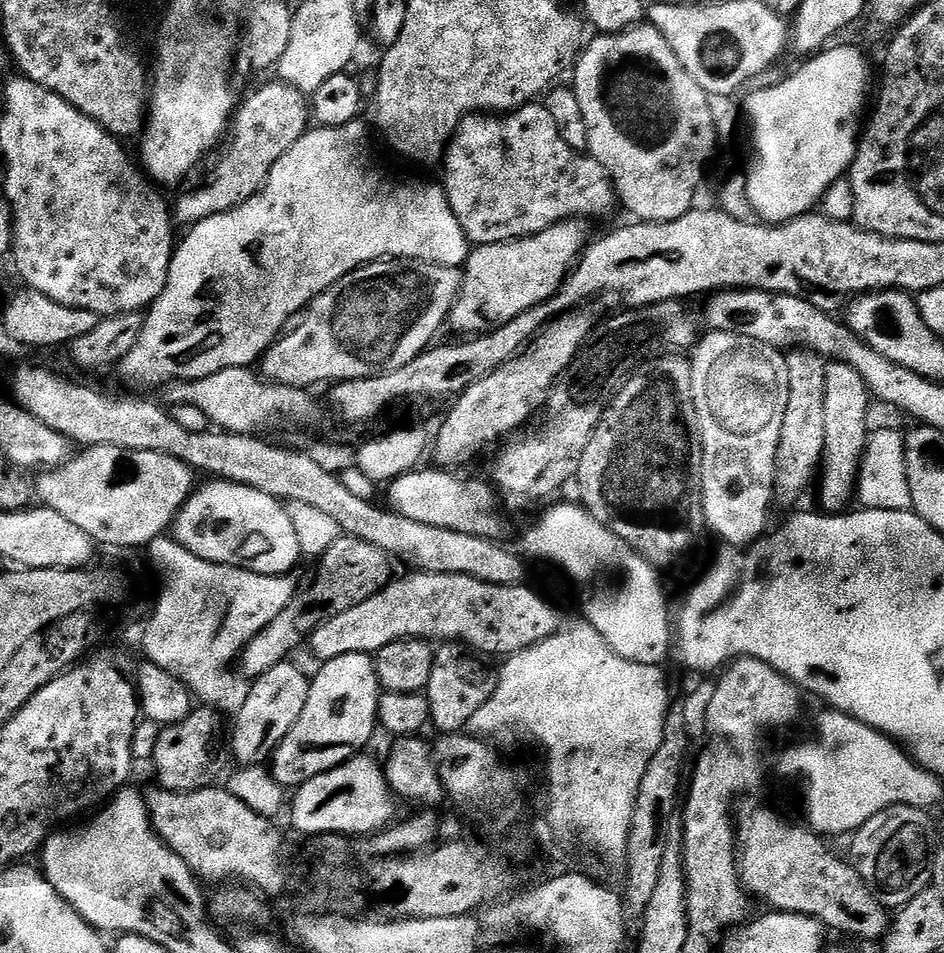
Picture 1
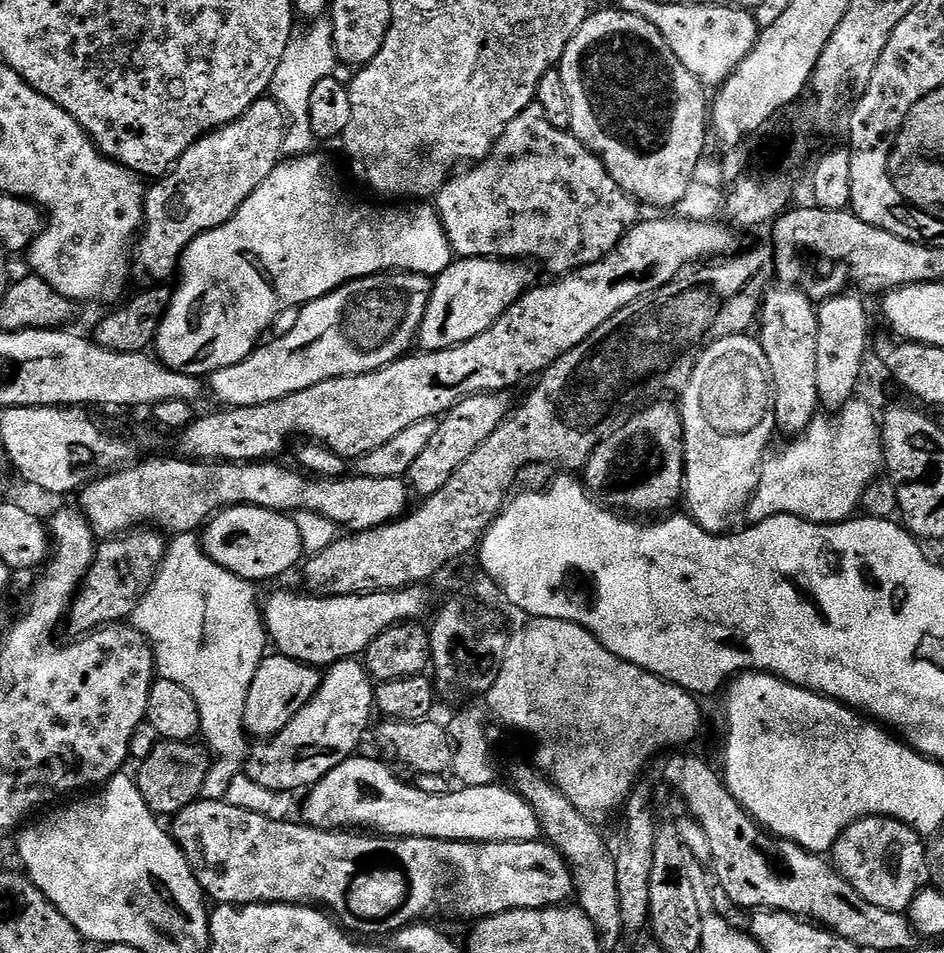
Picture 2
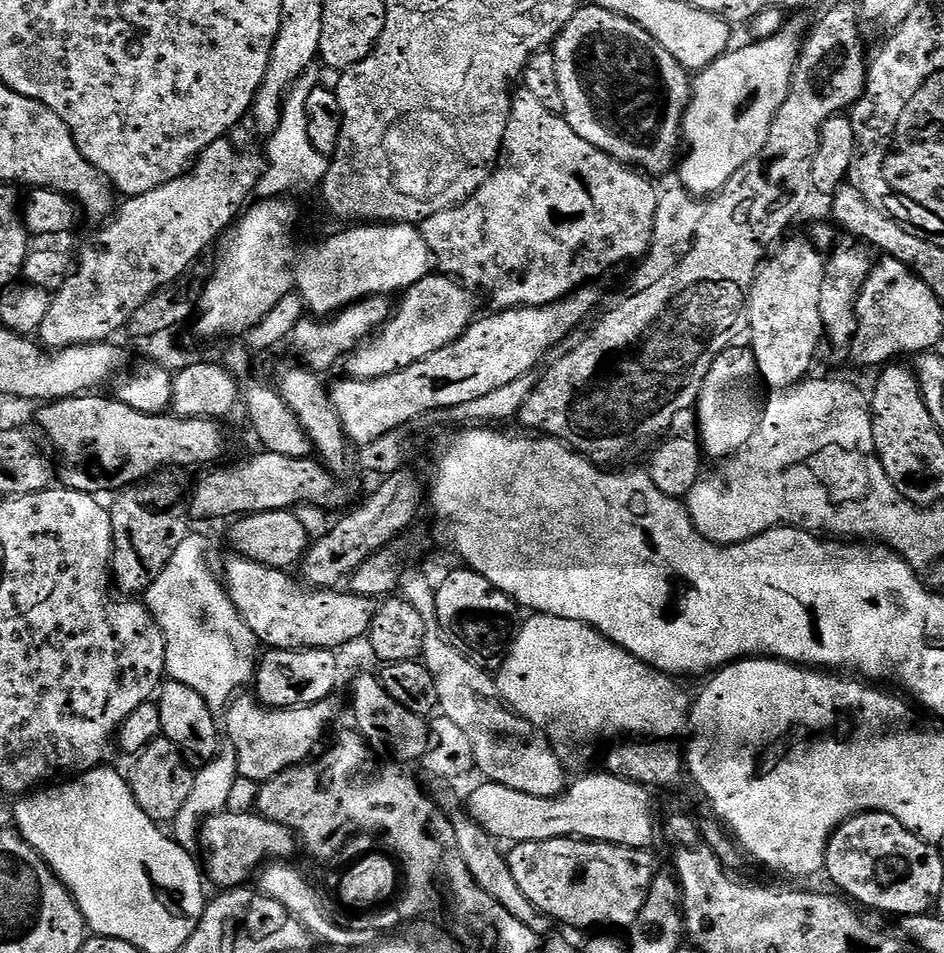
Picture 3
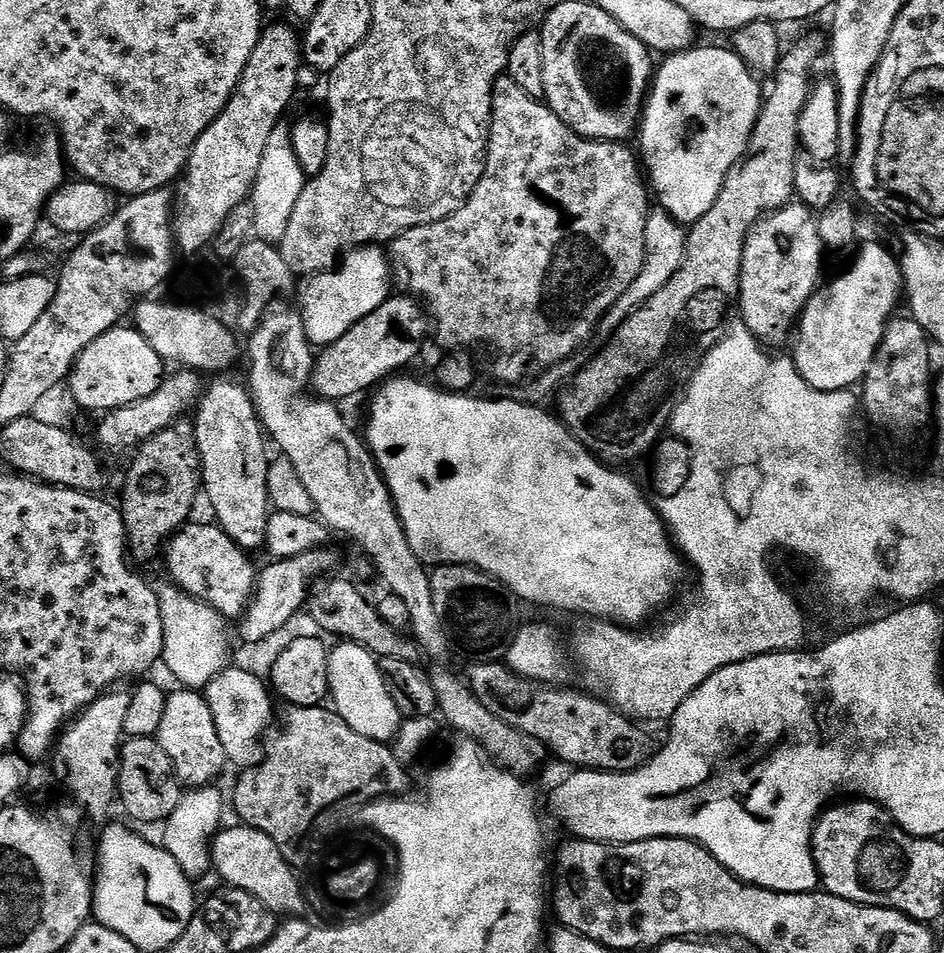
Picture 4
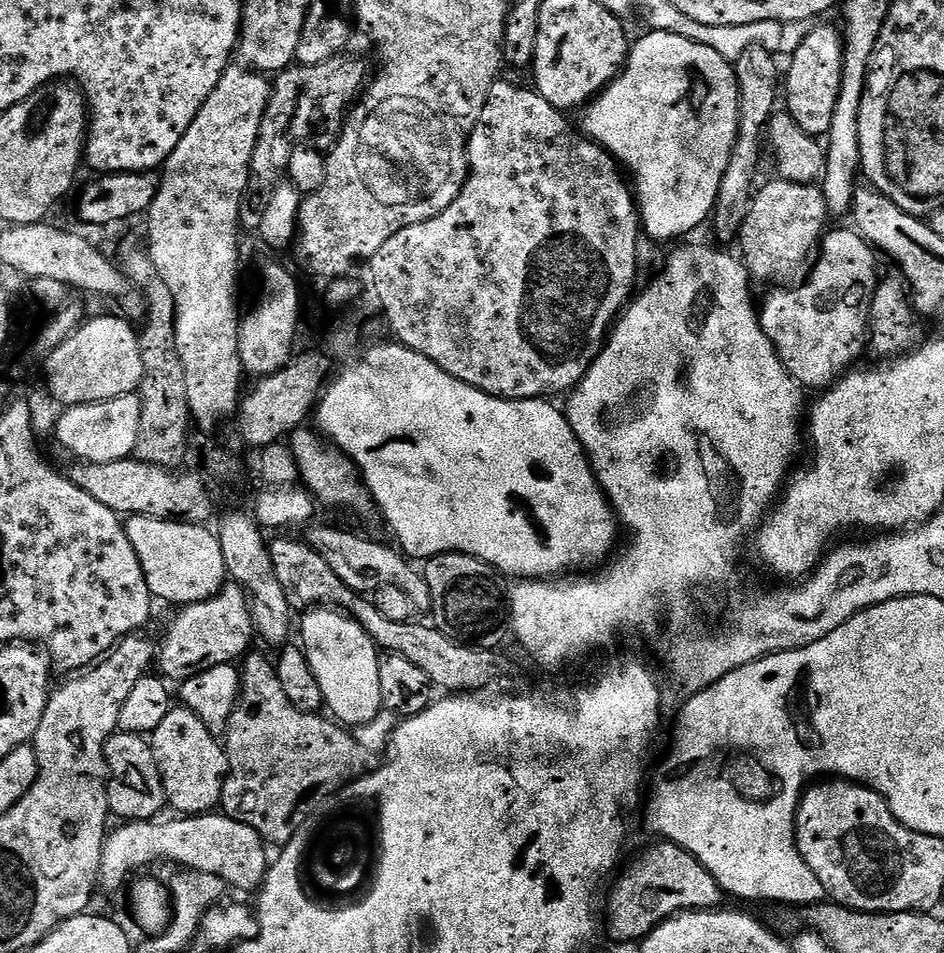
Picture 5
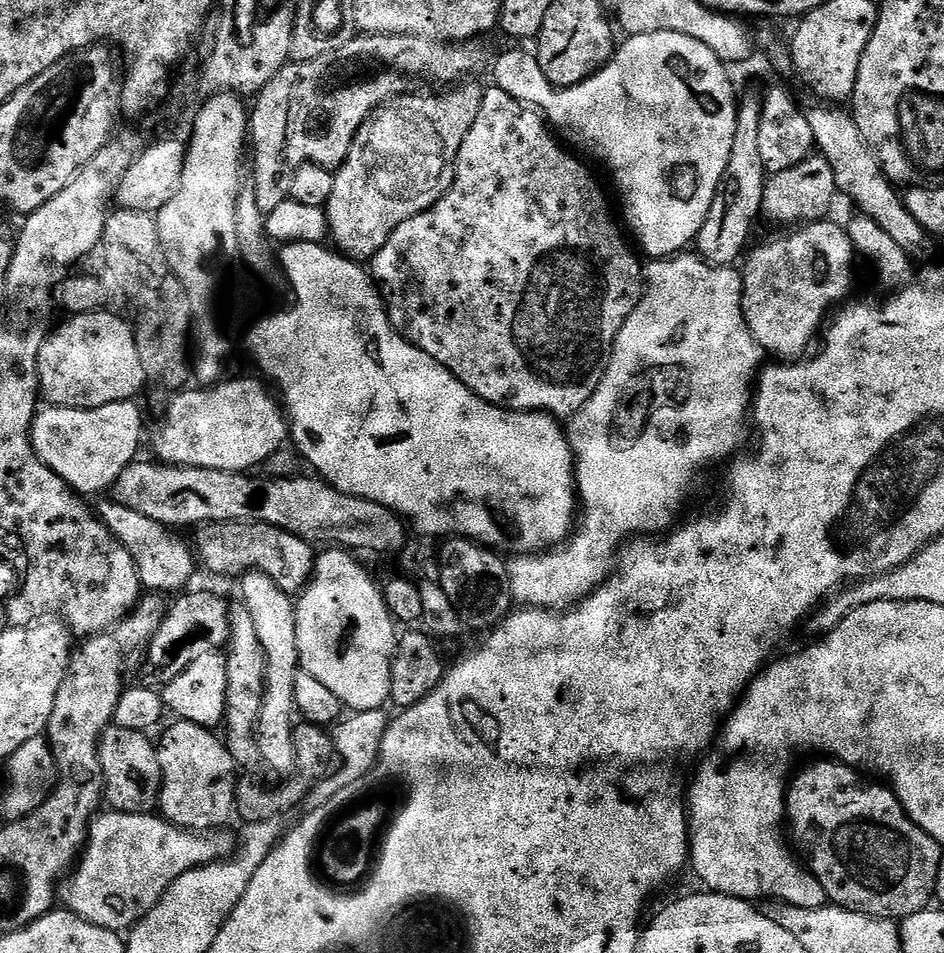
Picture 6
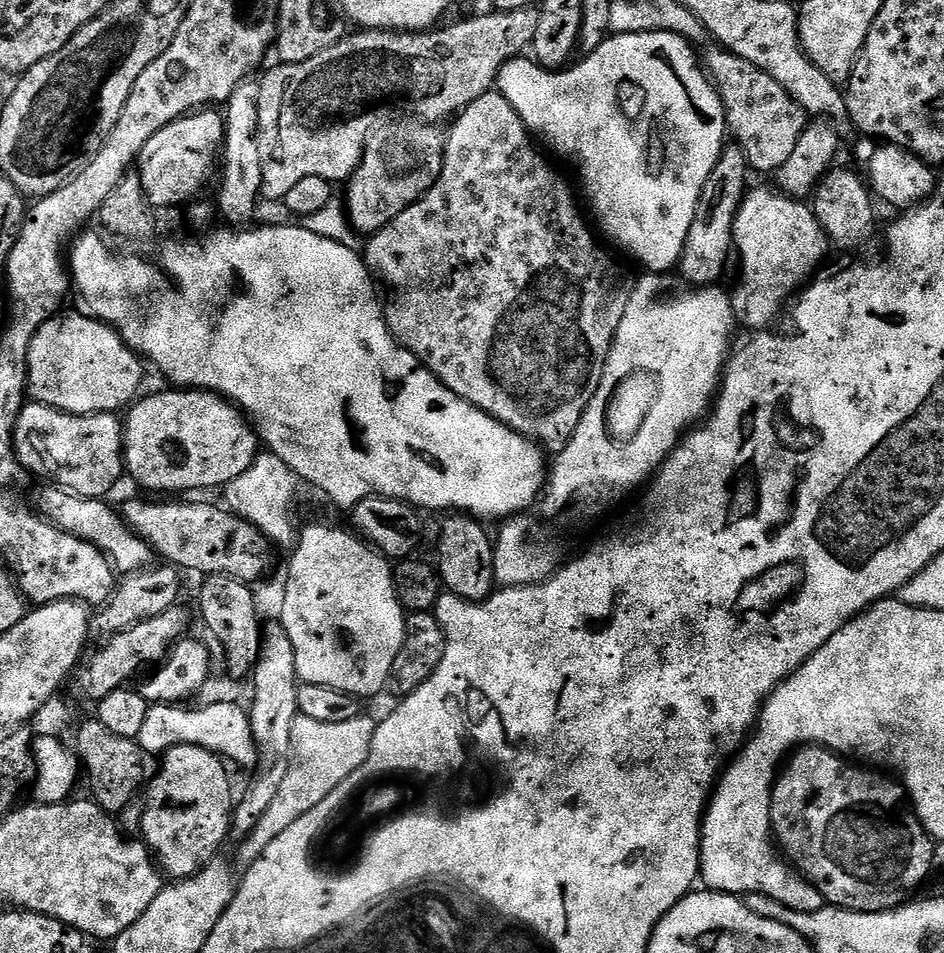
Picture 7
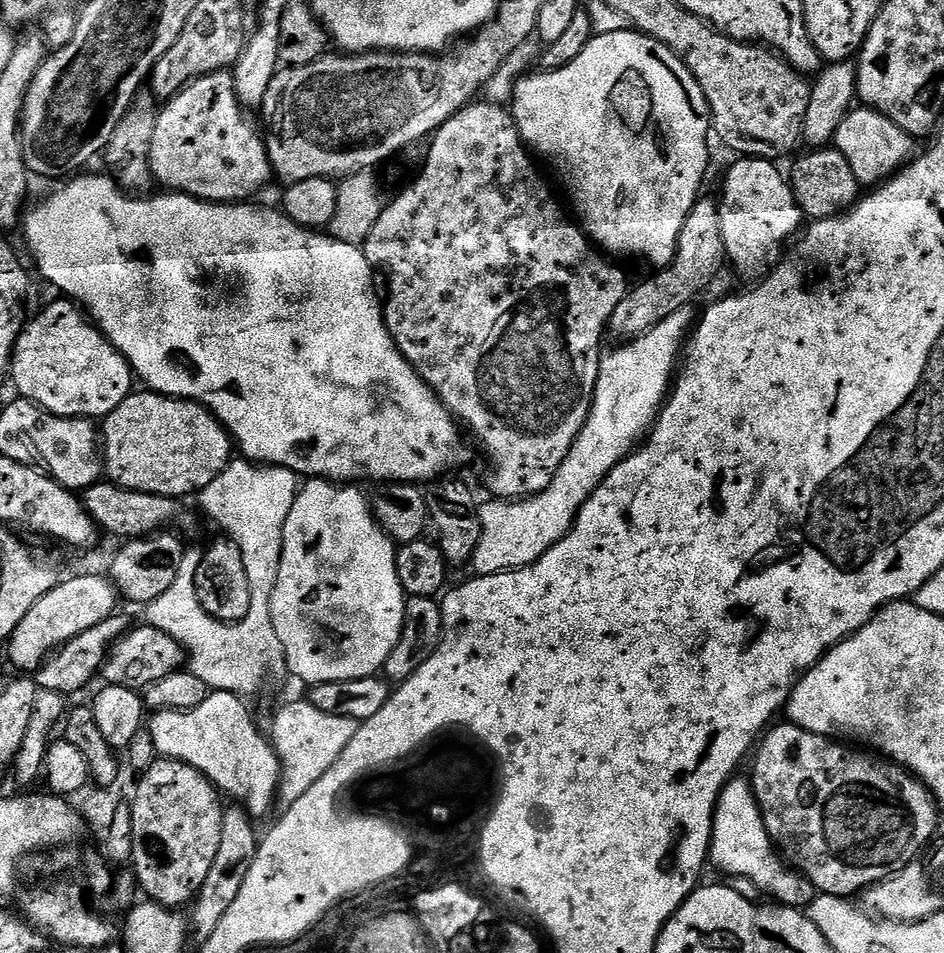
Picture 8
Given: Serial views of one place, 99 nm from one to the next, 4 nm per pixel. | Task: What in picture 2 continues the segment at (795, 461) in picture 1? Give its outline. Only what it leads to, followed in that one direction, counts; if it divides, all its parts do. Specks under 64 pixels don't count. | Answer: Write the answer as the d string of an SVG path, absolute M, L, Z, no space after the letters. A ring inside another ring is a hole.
M776 286L765 295L758 313L758 339L768 359L767 371L772 371L776 427L789 436L804 432L820 408L817 311L817 305L799 288Z

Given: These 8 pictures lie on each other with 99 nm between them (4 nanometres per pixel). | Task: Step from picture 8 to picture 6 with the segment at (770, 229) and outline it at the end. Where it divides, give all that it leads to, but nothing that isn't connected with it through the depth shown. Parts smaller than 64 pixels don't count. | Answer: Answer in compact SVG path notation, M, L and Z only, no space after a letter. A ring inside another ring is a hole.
M832 218L813 220L789 232L792 232L789 236L772 236L765 244L758 245L756 249L753 247L747 253L740 282L740 305L750 334L761 350L767 355L769 352L772 358L780 362L792 362L803 357L809 351L808 343L815 338L816 331L818 336L833 309L849 299L848 291L852 288L852 260L854 261L854 249L847 227L843 223L835 224Z

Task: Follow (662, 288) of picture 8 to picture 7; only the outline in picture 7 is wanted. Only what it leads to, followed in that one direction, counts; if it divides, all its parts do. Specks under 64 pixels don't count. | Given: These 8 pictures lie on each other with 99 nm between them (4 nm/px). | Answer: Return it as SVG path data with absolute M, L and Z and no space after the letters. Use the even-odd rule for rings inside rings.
M728 146L725 147L724 153L720 156L720 161L714 166L714 170L710 170L710 178L706 178L706 186L702 190L702 194L700 195L700 201L698 202L698 210L694 214L694 222L690 226L690 234L686 238L686 246L684 247L684 252L680 255L680 262L678 265L678 272L681 272L682 275L685 276L686 279L689 280L689 285L692 286L716 286L721 283L720 279L724 276L724 271L728 268L728 259L733 259L734 256L734 245L732 242L732 223L734 222L734 218L736 217L736 210L740 207L740 201L749 187L750 181L748 181L748 172L750 173L750 165L748 163L748 159L746 158L746 154L739 146Z

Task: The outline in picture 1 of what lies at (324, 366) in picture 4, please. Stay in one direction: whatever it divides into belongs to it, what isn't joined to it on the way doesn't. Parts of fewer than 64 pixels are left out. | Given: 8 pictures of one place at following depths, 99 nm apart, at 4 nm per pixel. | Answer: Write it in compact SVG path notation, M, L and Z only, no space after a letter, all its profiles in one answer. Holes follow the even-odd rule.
M573 218L533 236L523 236L521 240L473 247L462 265L460 293L448 315L447 327L472 338L506 326L506 322L514 322L518 314L545 304L563 286L564 279L588 247L588 224L587 219Z

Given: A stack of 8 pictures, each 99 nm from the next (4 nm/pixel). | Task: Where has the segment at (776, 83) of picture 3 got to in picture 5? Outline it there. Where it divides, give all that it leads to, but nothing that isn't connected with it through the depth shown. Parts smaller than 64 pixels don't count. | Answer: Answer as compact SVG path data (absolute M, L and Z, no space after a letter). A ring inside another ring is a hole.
M652 30L649 31L648 34L649 36L642 37L637 44L635 41L635 43L631 45L630 53L626 61L626 67L623 69L623 71L621 71L620 75L617 76L616 79L613 80L612 83L609 84L599 96L595 97L595 99L593 99L591 103L589 103L587 107L583 109L582 115L584 115L584 117L581 118L580 124L578 120L578 128L583 135L588 137L588 139L596 141L597 144L601 144L601 146L607 149L608 152L611 152L621 165L624 165L627 168L628 164L629 169L627 168L627 171L629 173L632 171L633 174L636 175L636 184L634 180L634 195L636 197L637 205L640 209L640 219L642 221L643 231L647 233L647 235L651 237L653 241L661 242L660 240L672 240L675 238L675 236L684 236L687 234L687 232L694 231L704 219L705 223L705 221L707 221L709 217L713 215L716 206L716 199L718 198L718 190L720 189L720 183L722 182L722 174L726 174L726 166L730 162L730 154L734 150L736 139L740 133L740 88L738 85L736 85L736 74L733 65L729 63L729 61L724 60L722 54L718 54L717 50L712 50L706 45L696 44L694 41L691 41L690 38L679 37L675 32L661 32Z

